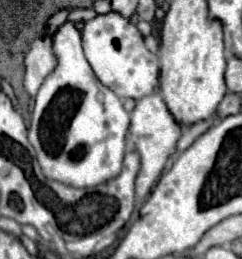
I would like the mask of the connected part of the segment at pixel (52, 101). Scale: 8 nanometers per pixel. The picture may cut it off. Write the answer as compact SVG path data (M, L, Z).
M66 20L56 30L54 52L58 66L44 80L34 98L28 128L28 140L36 150L40 168L48 178L76 188L112 180L122 168L130 116L122 108L120 98L96 78L86 62L82 38L74 22Z

